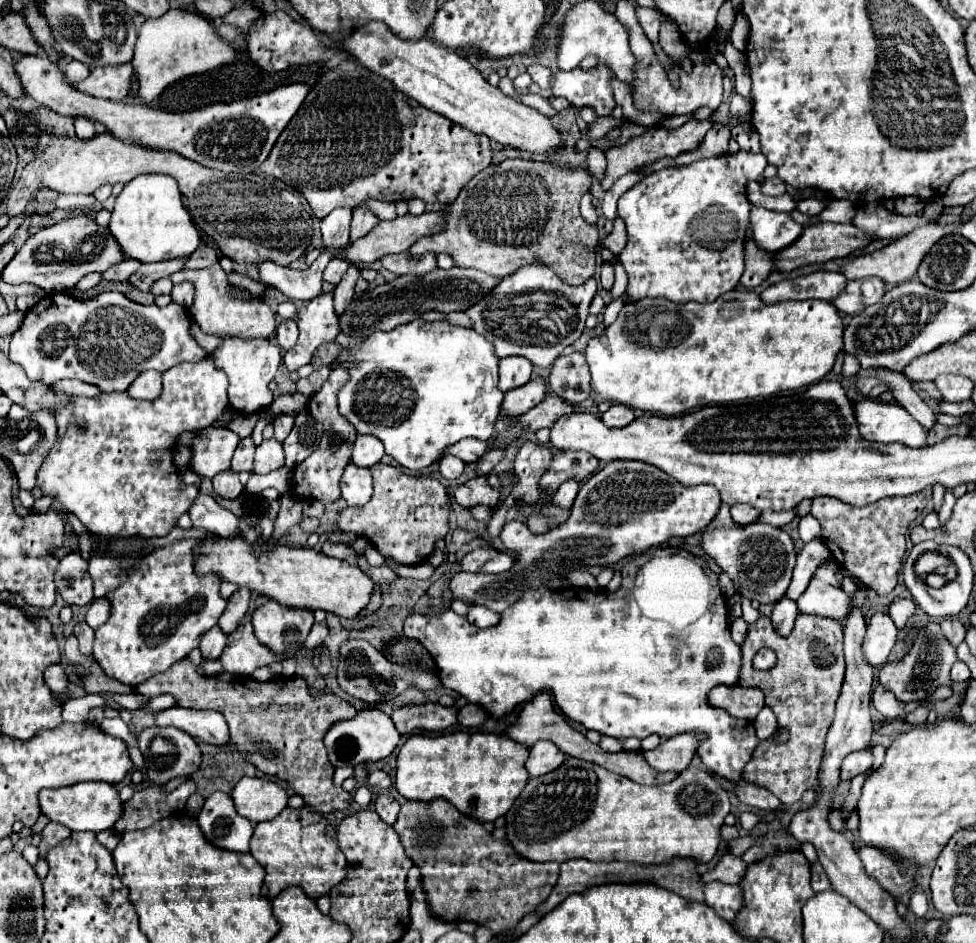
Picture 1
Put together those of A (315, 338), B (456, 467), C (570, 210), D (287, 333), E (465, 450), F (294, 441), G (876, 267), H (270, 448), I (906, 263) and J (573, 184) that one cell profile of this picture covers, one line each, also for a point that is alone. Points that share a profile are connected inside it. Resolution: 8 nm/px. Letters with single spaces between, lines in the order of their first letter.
A
B
C J
D
E
F
G I
H

